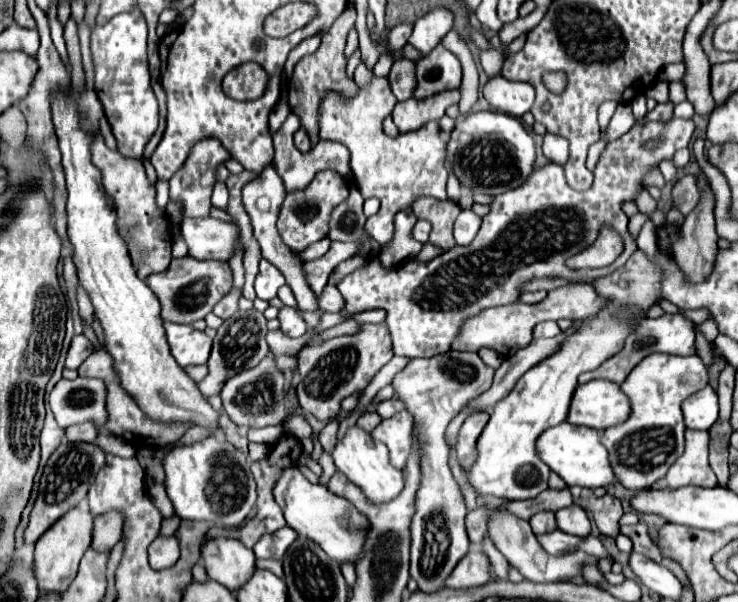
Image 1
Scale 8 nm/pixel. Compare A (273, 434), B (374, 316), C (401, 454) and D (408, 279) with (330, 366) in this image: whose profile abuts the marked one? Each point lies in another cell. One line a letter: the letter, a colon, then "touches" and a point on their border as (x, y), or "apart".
A: apart
B: touches (373, 323)
C: apart
D: touches (390, 337)

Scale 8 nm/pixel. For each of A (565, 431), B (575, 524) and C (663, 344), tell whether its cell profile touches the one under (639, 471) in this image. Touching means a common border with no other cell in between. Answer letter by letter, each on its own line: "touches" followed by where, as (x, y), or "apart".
A: touches (608, 457)
B: apart
C: touches (653, 354)

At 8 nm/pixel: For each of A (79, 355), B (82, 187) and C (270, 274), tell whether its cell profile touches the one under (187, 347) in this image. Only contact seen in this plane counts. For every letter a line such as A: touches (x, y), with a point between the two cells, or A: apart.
A: apart
B: touches (169, 348)
C: apart

